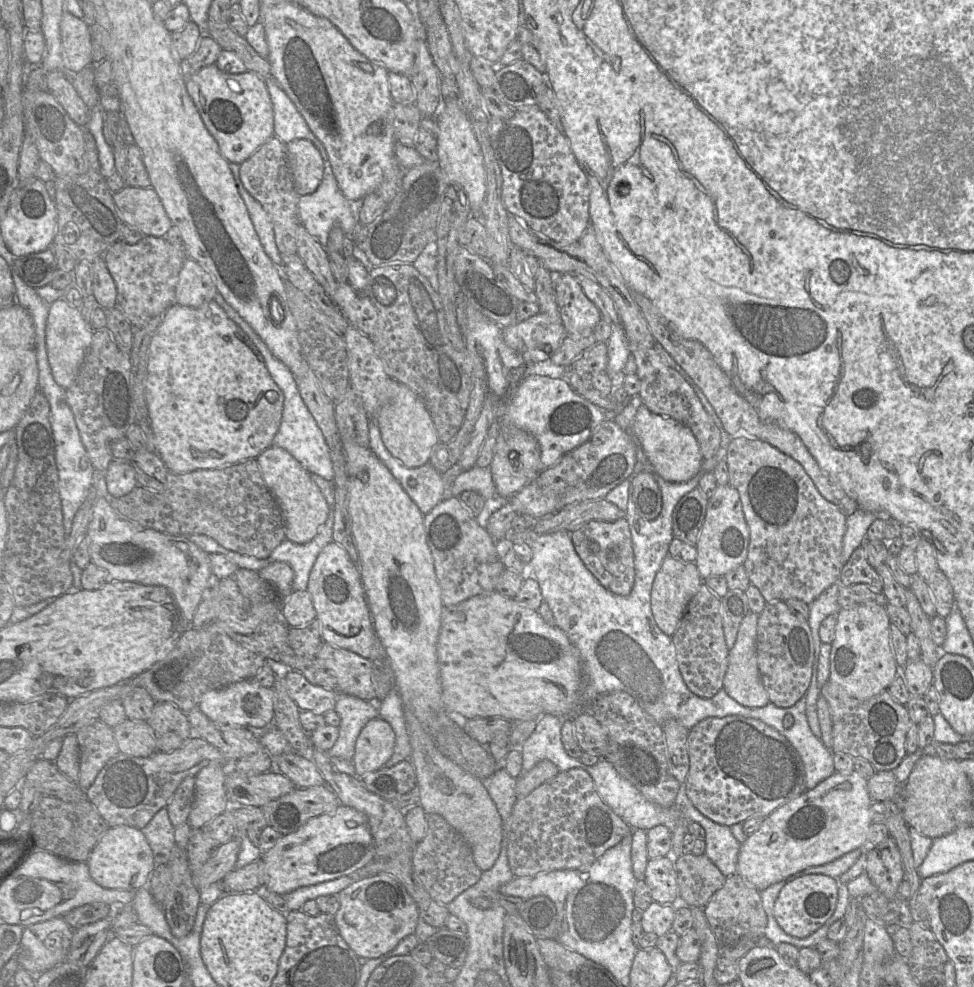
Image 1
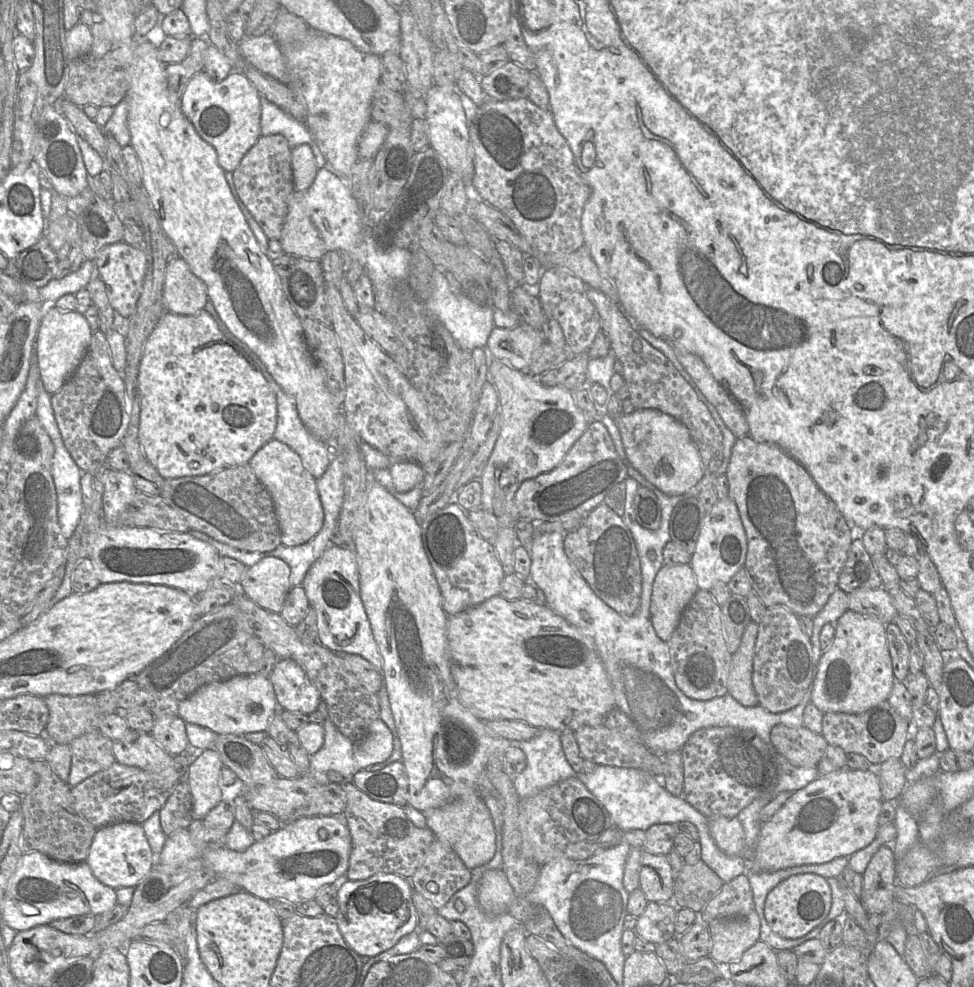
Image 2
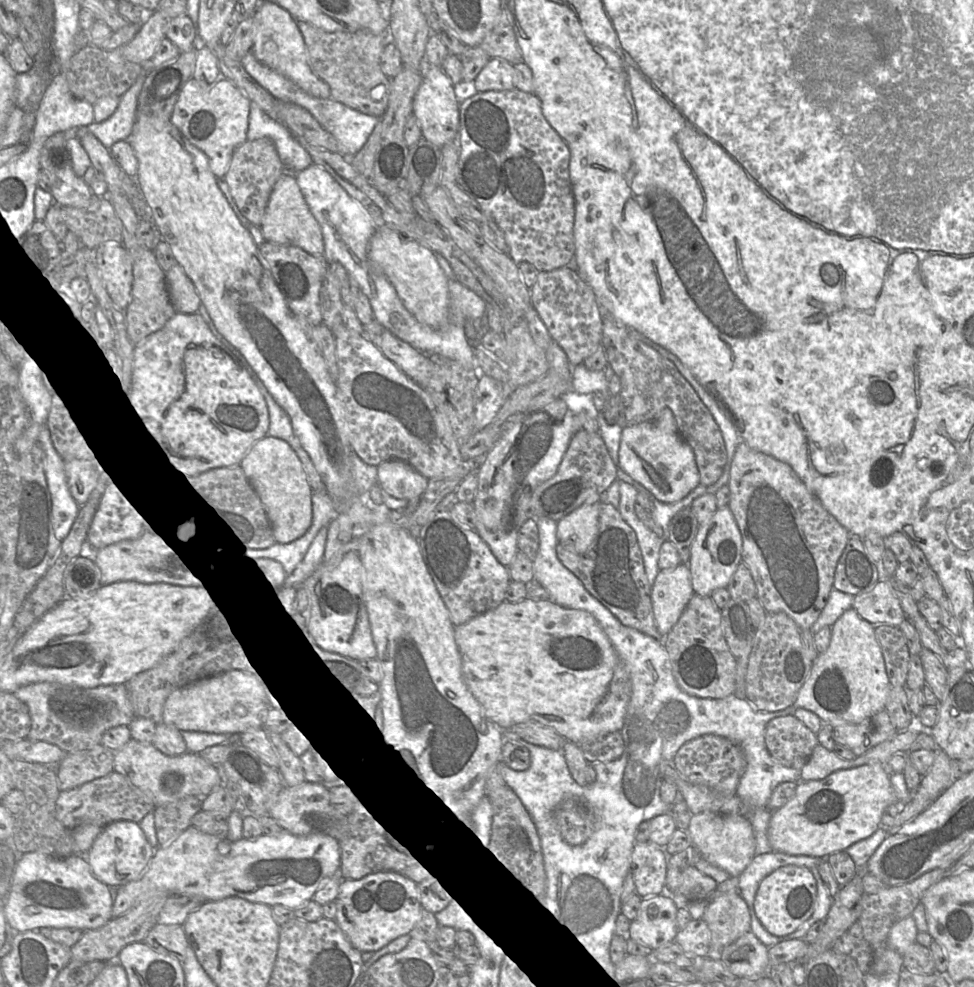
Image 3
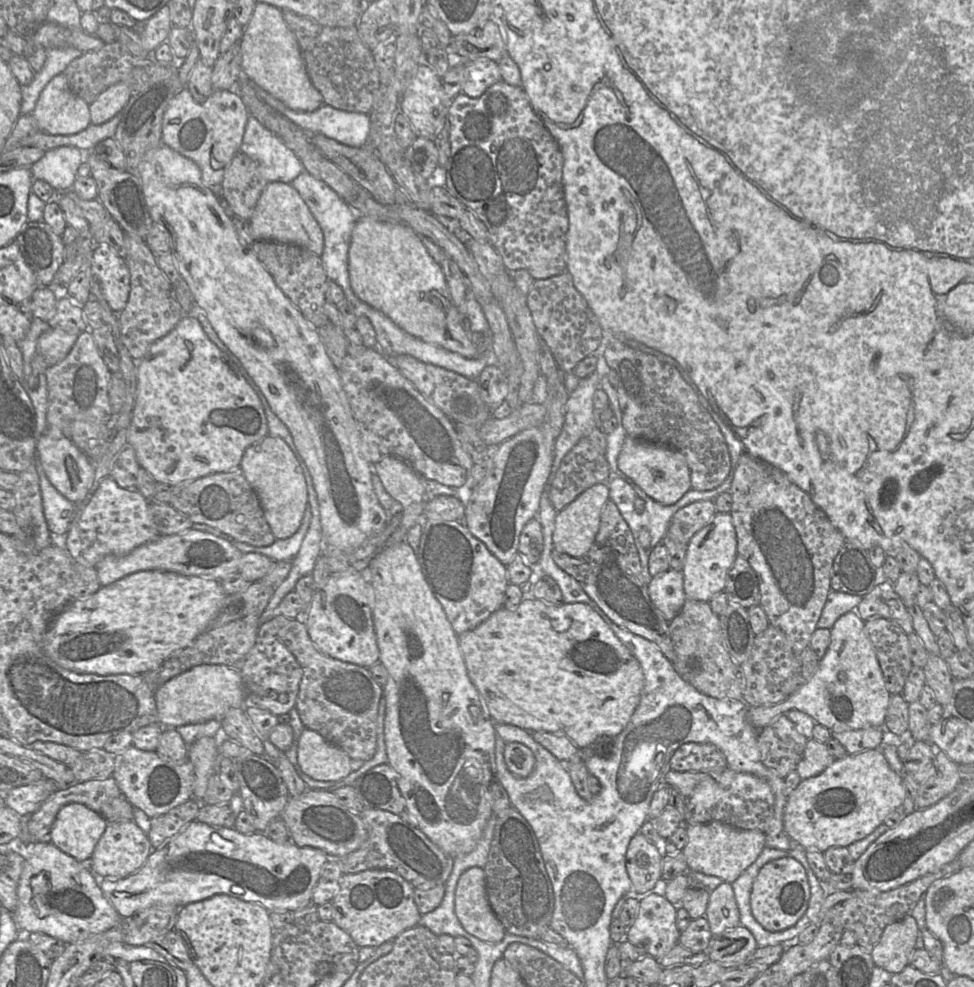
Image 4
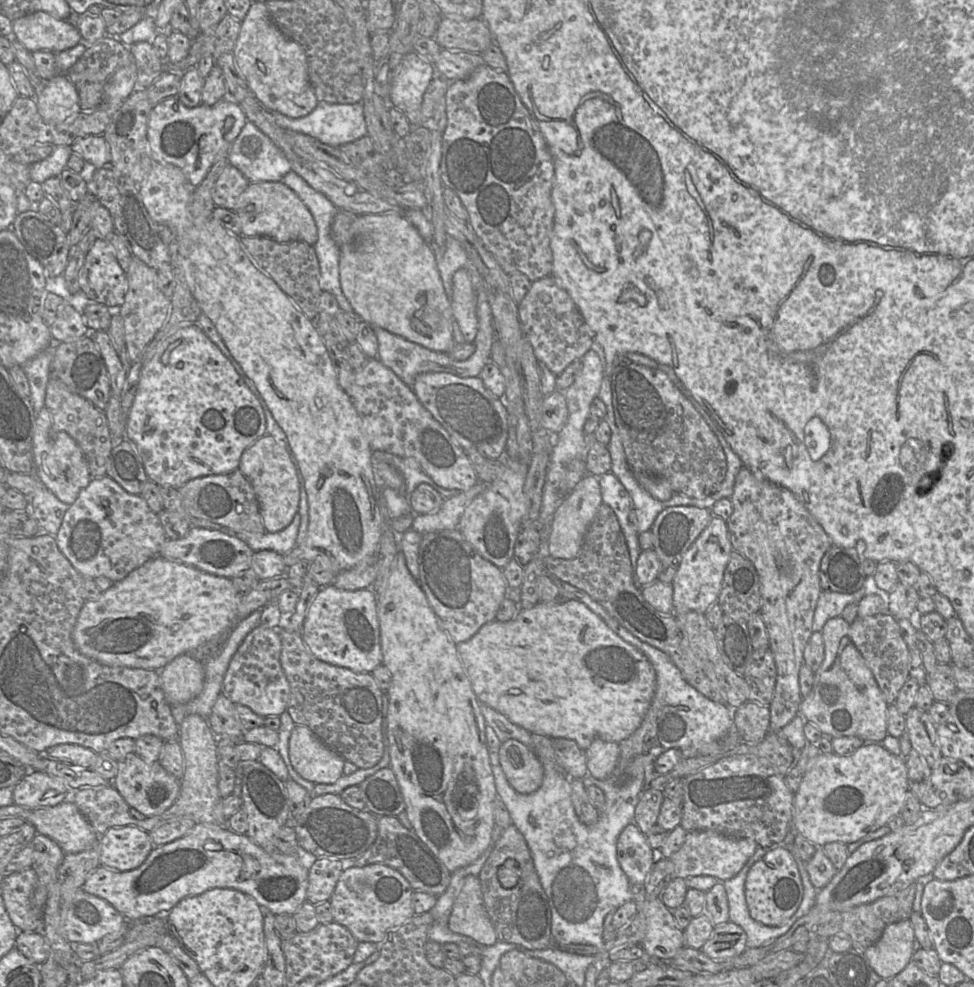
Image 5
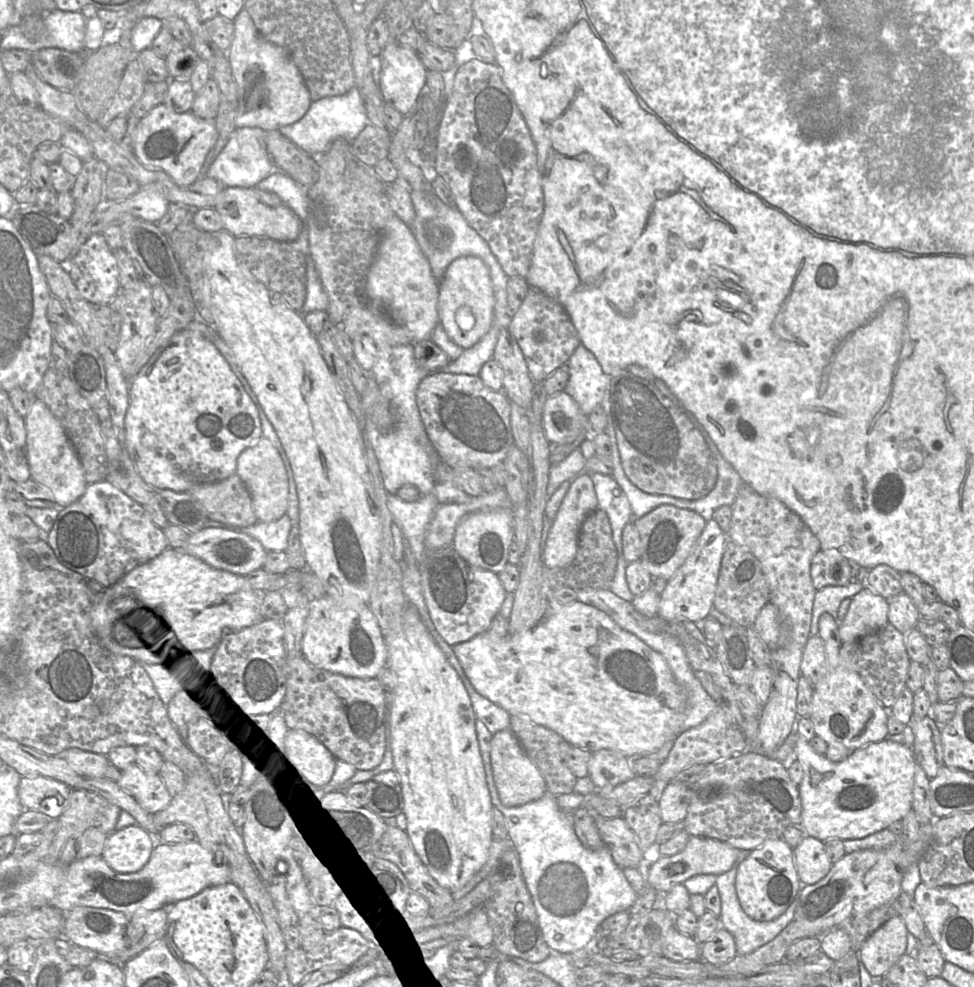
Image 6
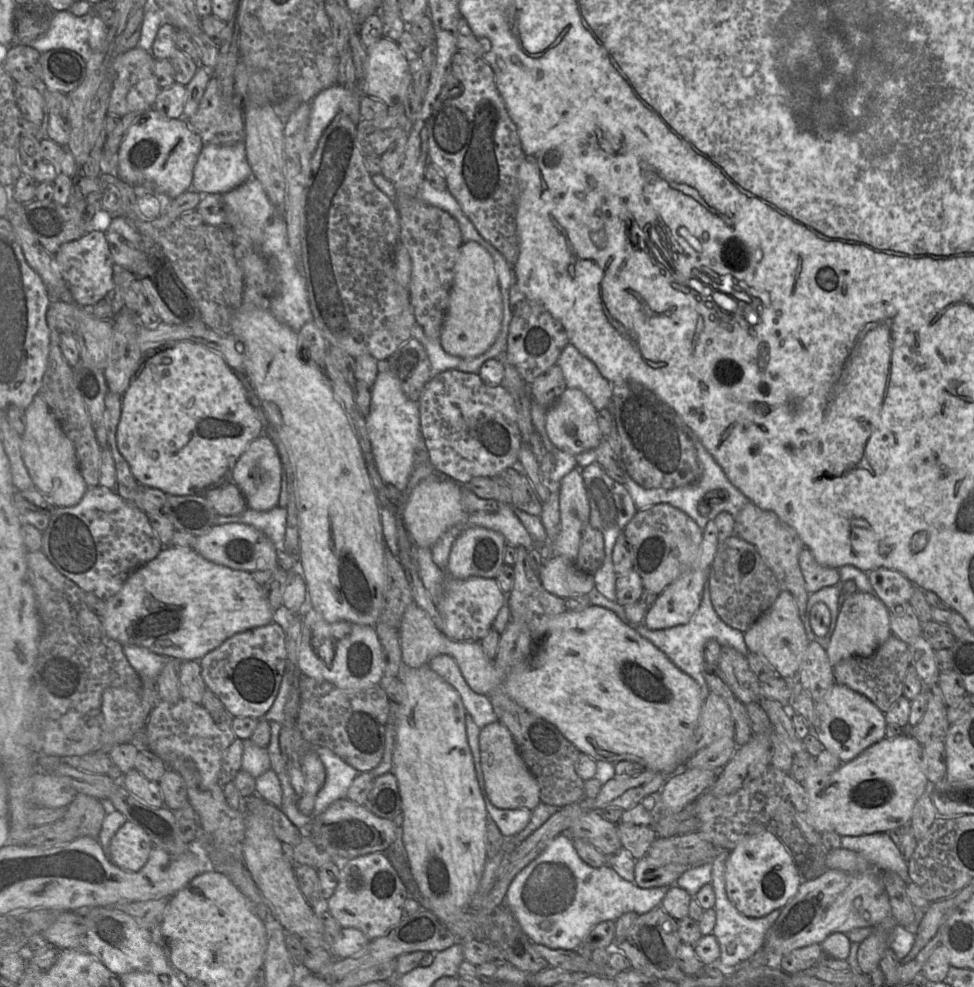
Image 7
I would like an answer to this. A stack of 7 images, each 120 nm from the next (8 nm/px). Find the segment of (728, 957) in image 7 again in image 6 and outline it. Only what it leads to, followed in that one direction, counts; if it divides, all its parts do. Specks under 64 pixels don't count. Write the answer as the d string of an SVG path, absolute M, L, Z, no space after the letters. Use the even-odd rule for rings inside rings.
M739 850L738 857L732 868L717 875L715 885L718 888L721 899L721 913L719 915L720 926L729 931L735 941L737 955L744 955L753 952L757 948L771 941L776 937L793 919L797 906L797 897L779 917L770 921L756 921L750 918L742 909L735 889L735 878L739 864L747 858L751 851Z

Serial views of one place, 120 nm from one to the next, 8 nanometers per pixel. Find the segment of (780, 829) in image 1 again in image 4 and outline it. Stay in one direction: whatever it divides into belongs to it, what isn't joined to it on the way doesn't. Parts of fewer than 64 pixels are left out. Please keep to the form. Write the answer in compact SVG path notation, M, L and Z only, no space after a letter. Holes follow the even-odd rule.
M881 749L866 750L836 759L821 774L801 780L787 797L784 829L805 850L823 853L831 847L847 847L883 824L904 798L903 775L891 769Z

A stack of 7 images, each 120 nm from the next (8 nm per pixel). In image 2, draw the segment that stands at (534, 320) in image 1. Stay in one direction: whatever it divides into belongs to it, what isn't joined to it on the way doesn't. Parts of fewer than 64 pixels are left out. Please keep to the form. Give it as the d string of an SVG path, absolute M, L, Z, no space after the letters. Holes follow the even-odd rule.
M520 323L513 328L493 327L486 348L492 358L518 371L526 371L533 352L544 342L541 330Z

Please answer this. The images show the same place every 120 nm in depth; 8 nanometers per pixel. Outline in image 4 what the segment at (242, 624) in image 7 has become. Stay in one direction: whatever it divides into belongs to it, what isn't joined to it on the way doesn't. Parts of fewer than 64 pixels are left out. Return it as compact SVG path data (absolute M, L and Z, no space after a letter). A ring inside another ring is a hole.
M159 570L138 571L110 585L101 586L96 593L87 598L72 600L50 624L43 640L43 650L50 659L61 667L71 671L98 675L142 675L157 669L171 655L189 646L201 633L203 633L221 609L226 596L227 595L222 589L221 582L216 579L202 578L199 576L183 576L174 572Z

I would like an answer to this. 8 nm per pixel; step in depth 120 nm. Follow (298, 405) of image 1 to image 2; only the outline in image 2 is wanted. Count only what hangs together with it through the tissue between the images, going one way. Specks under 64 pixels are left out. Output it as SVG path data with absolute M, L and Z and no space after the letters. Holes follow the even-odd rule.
M264 365L263 368L264 377L277 398L277 423L273 437L291 447L300 456L304 468L317 480L331 461L328 445L306 428L299 417L295 399L281 388Z

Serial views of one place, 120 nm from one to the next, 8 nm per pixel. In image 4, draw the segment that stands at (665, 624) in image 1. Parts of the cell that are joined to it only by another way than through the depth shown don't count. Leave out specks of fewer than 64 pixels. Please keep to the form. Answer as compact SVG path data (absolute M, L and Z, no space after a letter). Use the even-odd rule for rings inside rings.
M669 569L660 573L652 578L647 588L650 600L668 622L686 601L682 571Z

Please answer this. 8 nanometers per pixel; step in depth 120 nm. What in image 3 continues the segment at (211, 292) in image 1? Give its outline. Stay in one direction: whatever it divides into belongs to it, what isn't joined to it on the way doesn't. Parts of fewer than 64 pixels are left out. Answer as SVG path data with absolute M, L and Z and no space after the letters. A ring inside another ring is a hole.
M177 263L165 275L175 313L198 313L201 299L193 281L186 274L184 268Z

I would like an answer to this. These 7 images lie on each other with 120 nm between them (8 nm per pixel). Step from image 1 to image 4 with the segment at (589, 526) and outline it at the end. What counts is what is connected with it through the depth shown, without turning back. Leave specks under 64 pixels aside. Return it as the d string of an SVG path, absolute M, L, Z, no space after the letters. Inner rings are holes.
M608 500L604 505L598 533L584 556L571 557L553 548L551 557L560 569L579 583L614 624L655 643L673 665L675 651L669 622L650 600L633 533L613 501Z

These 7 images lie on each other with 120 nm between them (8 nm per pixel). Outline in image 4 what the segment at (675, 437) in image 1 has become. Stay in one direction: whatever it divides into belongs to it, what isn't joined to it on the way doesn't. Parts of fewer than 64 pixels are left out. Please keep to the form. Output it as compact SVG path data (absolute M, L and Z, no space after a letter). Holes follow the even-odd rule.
M626 436L617 465L650 498L662 505L673 505L691 489L690 471L684 455L668 446Z

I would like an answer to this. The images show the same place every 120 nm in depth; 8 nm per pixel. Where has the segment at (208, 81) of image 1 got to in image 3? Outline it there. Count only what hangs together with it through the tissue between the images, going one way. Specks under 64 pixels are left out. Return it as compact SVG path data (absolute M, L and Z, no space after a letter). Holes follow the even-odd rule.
M190 78L180 92L170 122L186 141L207 156L211 172L217 180L222 180L229 170L234 151L247 141L250 107L250 99L225 78L220 78L211 89L203 88L197 80Z

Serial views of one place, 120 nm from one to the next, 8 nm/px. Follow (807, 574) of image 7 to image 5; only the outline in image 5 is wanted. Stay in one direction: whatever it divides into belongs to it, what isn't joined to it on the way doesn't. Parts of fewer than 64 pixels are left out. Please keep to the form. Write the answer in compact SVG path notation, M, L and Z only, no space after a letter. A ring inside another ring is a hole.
M830 547L819 568L822 591L853 593L861 589L867 579L862 567L863 559L855 548Z

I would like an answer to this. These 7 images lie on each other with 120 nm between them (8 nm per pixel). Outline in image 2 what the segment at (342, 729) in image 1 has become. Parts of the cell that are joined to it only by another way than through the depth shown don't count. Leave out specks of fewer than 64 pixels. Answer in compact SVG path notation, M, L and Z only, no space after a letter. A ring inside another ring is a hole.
M327 718L321 725L324 729L322 747L309 759L309 772L306 775L325 776L333 771L351 782L353 775L360 771L354 760L354 744L341 734L332 721Z

